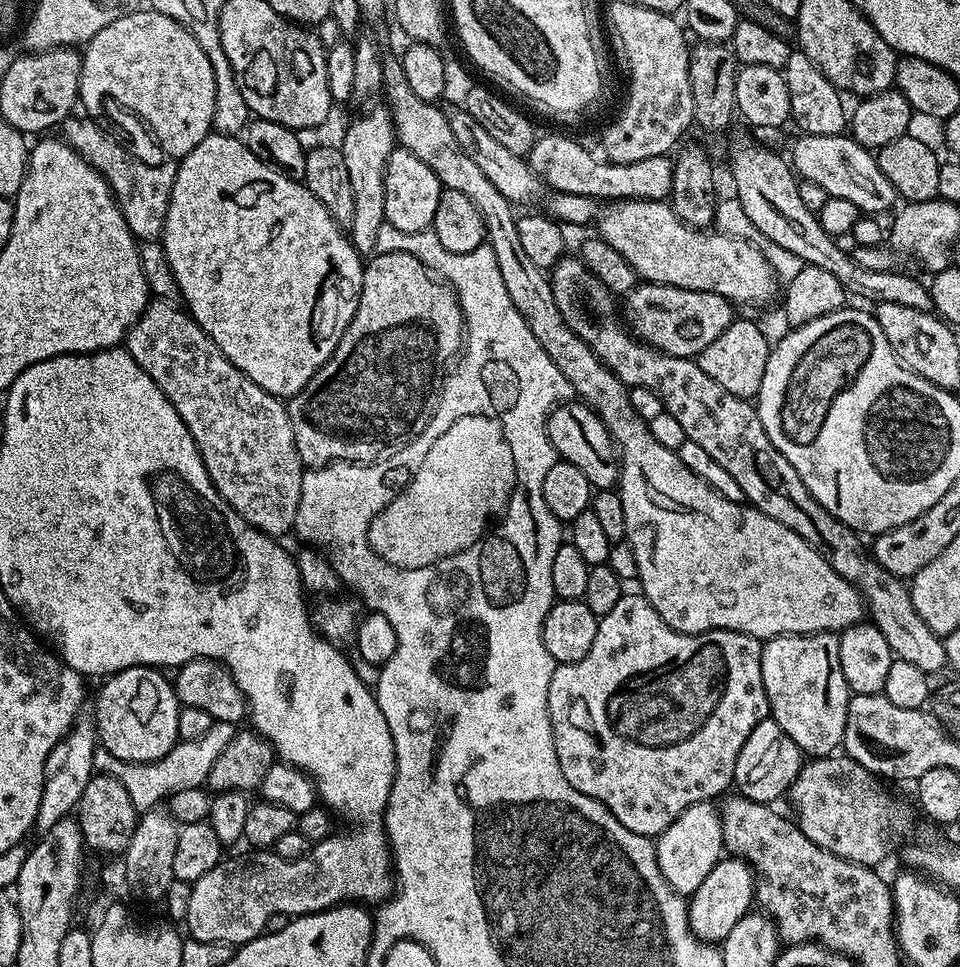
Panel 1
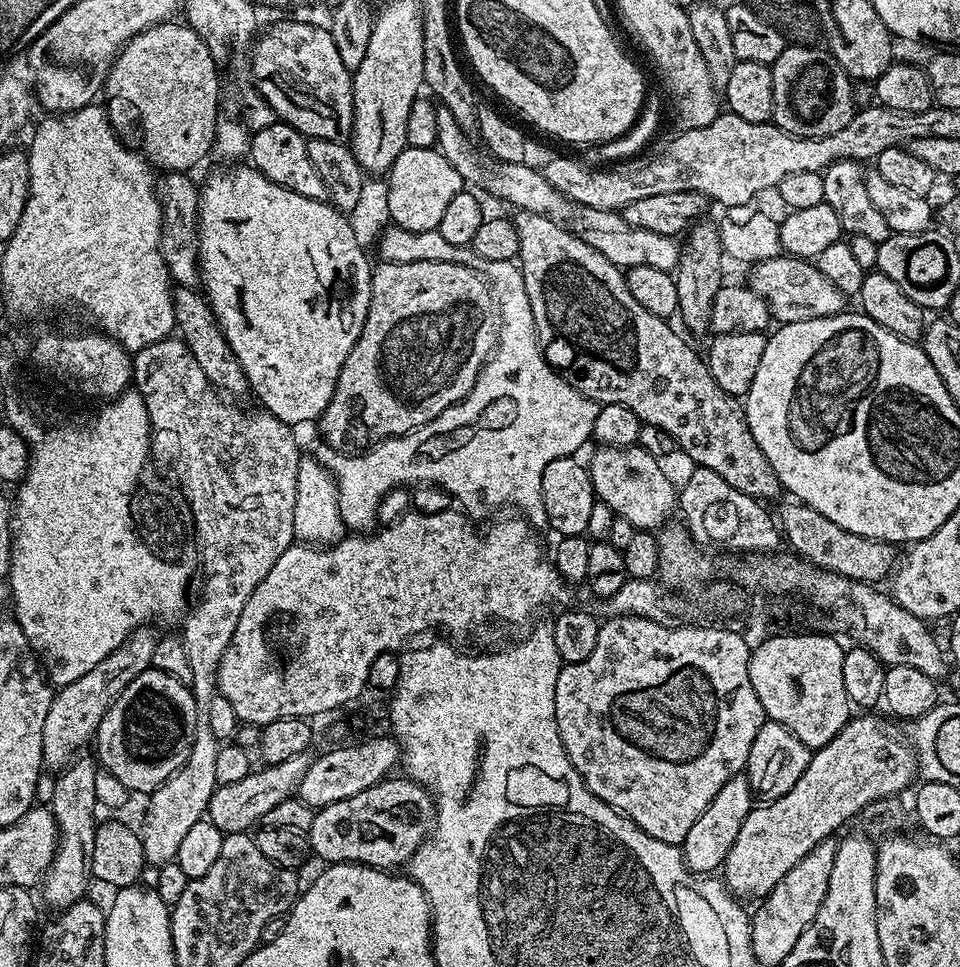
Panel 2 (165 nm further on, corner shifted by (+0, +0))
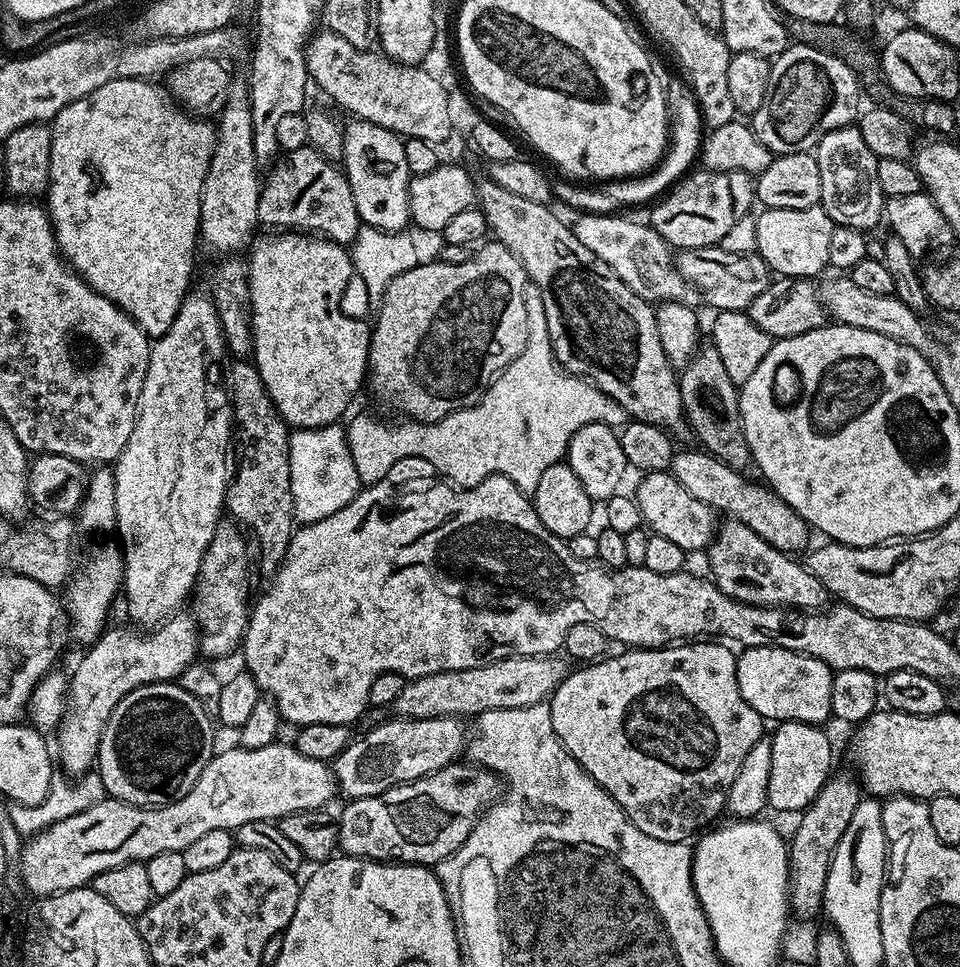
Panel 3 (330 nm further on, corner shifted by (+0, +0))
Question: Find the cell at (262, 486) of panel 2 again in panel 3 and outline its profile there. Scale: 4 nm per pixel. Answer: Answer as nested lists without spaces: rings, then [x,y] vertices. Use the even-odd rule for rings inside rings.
[[[232,522],[221,523],[202,558],[192,598],[192,614],[201,631],[201,655],[208,656],[210,660],[235,651],[243,641],[252,600],[248,590],[248,560],[250,564],[250,544],[241,529]]]

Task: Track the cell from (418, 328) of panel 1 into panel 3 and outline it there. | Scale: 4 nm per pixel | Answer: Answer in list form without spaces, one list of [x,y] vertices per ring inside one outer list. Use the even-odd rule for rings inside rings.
[[[499,242],[488,243],[481,243],[477,247],[476,253],[470,258],[466,258],[466,262],[457,264],[421,262],[415,264],[410,270],[406,270],[406,274],[398,274],[398,278],[394,278],[390,282],[390,286],[386,286],[384,296],[378,302],[377,308],[380,309],[376,312],[376,325],[374,323],[371,325],[368,341],[367,375],[370,377],[370,388],[372,384],[377,398],[385,400],[390,407],[397,408],[404,415],[401,417],[407,418],[409,421],[441,420],[452,412],[468,408],[471,404],[477,404],[484,397],[484,391],[504,373],[506,366],[510,366],[510,362],[514,362],[514,358],[518,358],[518,354],[522,354],[522,350],[526,346],[526,286],[530,283],[528,275],[522,262],[509,248]]]

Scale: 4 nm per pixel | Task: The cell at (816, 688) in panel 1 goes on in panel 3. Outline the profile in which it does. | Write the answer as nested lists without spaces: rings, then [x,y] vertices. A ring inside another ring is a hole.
[[[774,646],[744,648],[736,658],[736,673],[742,698],[746,698],[765,721],[797,720],[824,726],[832,716],[830,686],[834,672],[818,658]]]

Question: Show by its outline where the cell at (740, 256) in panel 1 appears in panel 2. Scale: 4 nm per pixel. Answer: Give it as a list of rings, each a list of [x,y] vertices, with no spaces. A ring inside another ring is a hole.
[[[781,254],[761,261],[760,264],[755,265],[754,272],[756,277],[750,280],[750,287],[766,301],[772,312],[773,321],[780,324],[793,324],[814,318],[837,316],[839,312],[845,311],[844,292],[838,290],[838,286],[834,286],[834,282],[830,282],[830,278],[826,278],[813,261]]]

